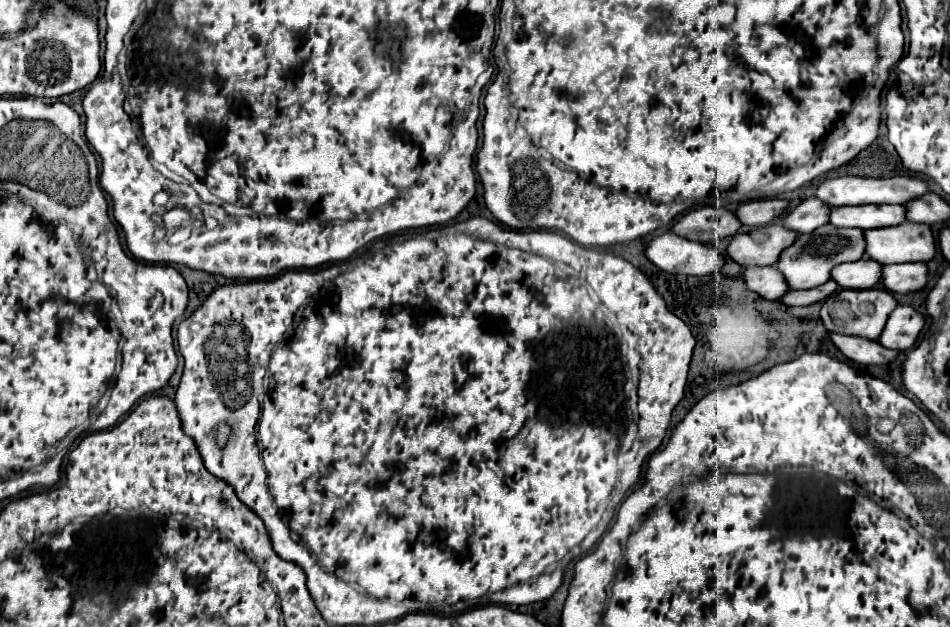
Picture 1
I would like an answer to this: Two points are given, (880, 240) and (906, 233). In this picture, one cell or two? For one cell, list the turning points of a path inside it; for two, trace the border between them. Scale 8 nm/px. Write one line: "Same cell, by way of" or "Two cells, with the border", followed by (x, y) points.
Same cell, by way of (893, 235)

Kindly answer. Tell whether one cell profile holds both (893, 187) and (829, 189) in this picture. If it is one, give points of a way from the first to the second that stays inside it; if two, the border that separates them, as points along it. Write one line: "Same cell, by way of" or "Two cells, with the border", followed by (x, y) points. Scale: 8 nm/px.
Same cell, by way of (860, 192)

